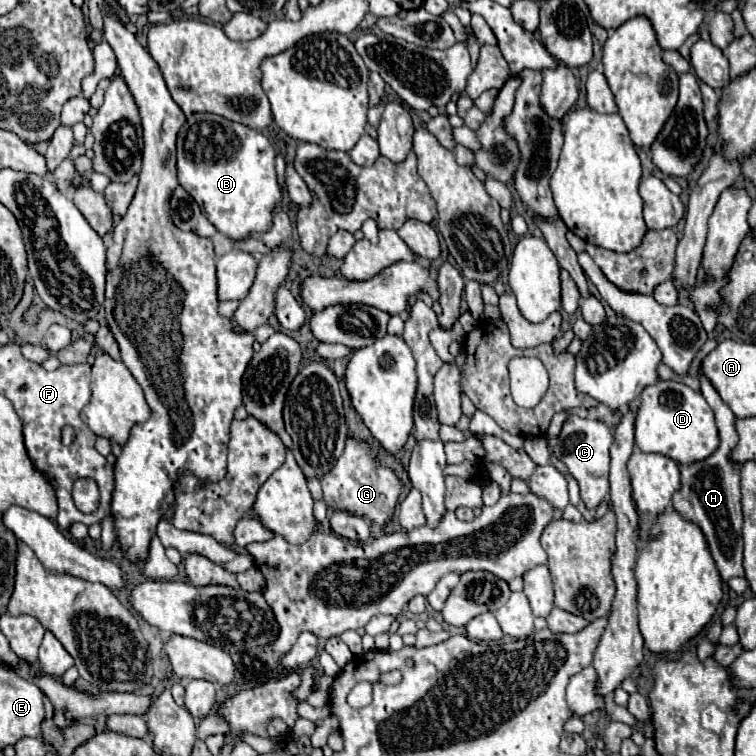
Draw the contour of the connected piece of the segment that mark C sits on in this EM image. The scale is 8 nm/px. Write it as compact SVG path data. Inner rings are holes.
M568 416L568 420L564 422L564 428L558 436L558 446L554 448L554 454L568 466L570 474L578 480L580 496L590 510L598 508L598 504L610 492L610 484L608 484L610 454L608 454L608 450L610 450L612 442L614 442L612 428L608 428L604 422L588 420L588 418L580 418L580 416Z

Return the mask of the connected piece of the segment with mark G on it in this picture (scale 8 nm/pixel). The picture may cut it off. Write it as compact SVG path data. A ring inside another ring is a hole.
M354 436L346 440L346 450L338 458L336 466L326 472L320 478L322 492L324 492L324 502L328 508L334 510L344 510L354 516L364 516L378 526L384 526L386 522L392 520L394 508L398 504L398 498L402 494L402 482L394 474L394 470L382 466L372 454L370 454L370 444L362 442Z

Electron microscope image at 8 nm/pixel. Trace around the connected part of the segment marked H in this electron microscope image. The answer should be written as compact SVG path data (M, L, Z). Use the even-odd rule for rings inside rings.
M698 368L700 378L700 392L706 398L708 406L716 414L716 426L720 444L706 460L680 466L682 472L682 486L674 494L674 508L684 514L684 518L696 522L708 540L708 546L712 550L712 556L716 560L716 566L722 572L744 572L742 566L742 506L740 506L740 464L730 458L730 452L738 444L738 434L734 428L736 416L732 410L722 402L720 394L712 386L712 382L702 374Z

